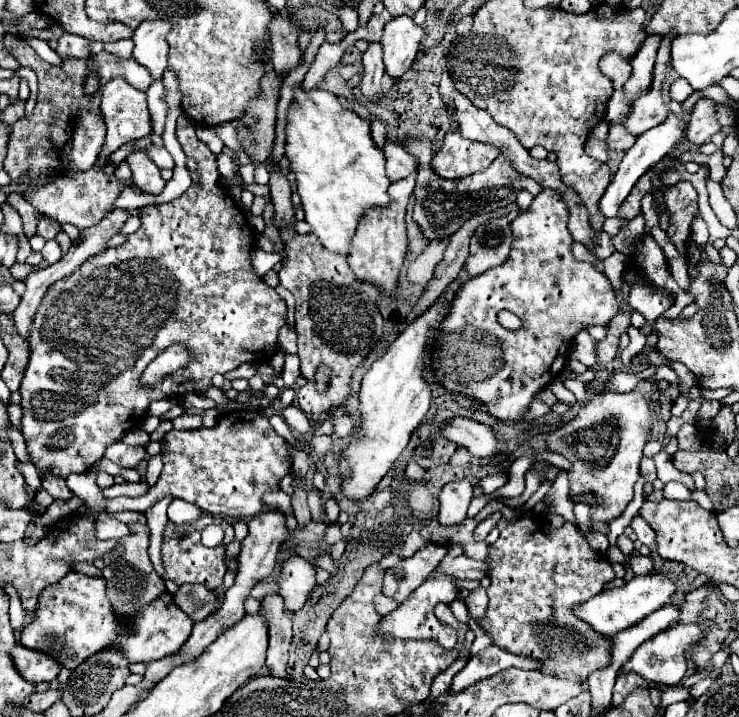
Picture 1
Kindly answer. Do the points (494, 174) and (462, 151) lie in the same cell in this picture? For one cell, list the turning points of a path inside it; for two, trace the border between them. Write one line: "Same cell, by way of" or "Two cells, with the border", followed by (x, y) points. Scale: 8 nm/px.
Two cells, with the border (430, 167), (433, 173), (440, 175), (440, 178), (457, 180), (458, 178), (465, 178), (470, 174), (486, 170), (500, 155)

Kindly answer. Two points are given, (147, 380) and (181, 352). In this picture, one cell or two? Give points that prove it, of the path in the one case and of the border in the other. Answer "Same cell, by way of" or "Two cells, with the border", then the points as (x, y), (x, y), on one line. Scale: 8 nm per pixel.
Same cell, by way of (163, 365)

